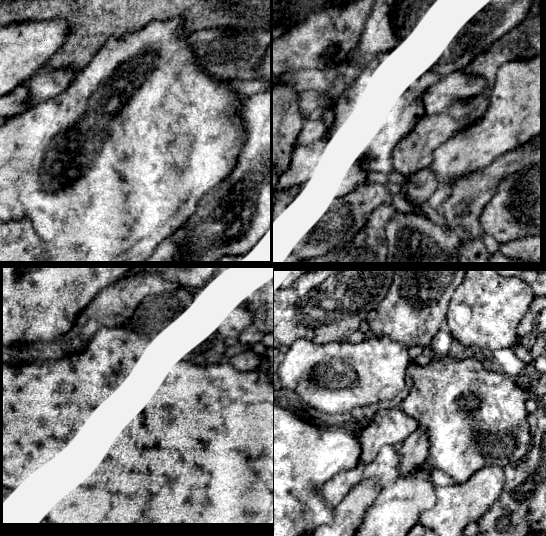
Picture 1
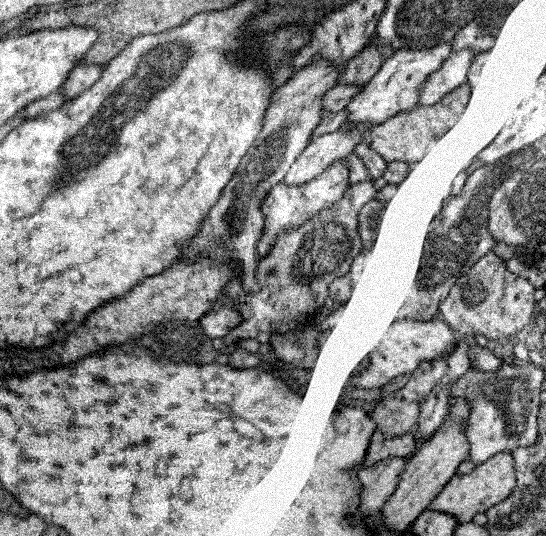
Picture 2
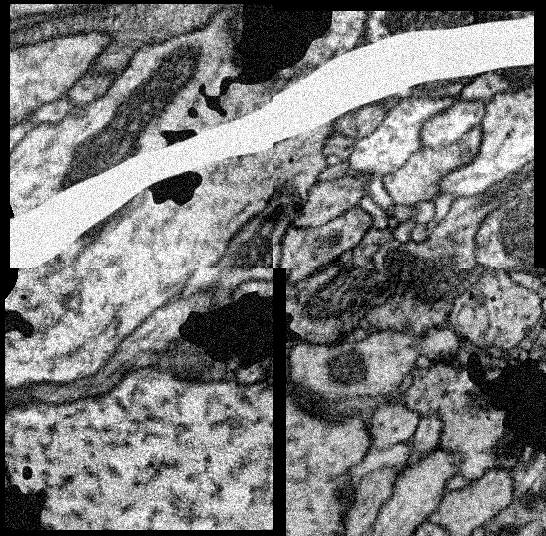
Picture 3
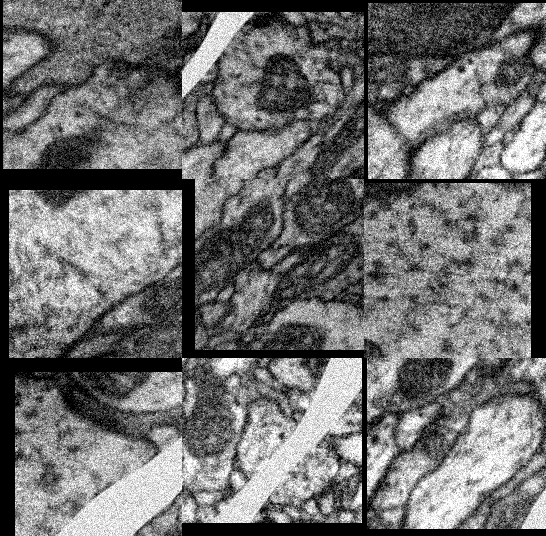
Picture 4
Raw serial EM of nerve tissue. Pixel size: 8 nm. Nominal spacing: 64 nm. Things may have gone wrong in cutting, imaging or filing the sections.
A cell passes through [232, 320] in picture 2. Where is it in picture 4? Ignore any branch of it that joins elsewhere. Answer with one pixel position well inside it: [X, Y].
[211, 313]

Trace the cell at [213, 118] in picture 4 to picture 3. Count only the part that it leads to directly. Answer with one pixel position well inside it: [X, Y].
[429, 432]

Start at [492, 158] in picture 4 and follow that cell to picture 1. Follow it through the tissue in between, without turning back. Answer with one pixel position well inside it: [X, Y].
[313, 130]

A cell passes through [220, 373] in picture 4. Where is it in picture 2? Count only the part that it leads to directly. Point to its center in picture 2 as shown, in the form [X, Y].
[538, 107]

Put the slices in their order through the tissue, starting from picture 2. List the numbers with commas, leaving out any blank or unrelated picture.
2, 3, 1, 4

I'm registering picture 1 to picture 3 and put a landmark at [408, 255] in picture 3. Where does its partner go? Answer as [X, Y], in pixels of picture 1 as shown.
[418, 229]

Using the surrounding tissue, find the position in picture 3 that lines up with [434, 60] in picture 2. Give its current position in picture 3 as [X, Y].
[448, 105]

